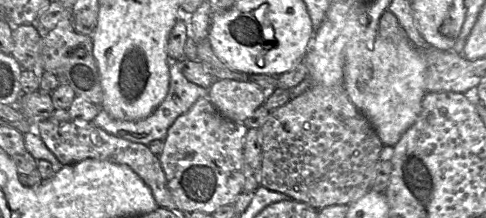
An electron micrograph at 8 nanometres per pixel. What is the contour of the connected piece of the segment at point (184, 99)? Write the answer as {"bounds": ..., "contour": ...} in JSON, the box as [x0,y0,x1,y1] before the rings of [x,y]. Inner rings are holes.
{"bounds":[93,62,208,145],"contour":[[[179,62],[170,65],[170,82],[168,93],[163,102],[146,118],[137,121],[121,121],[112,118],[100,109],[93,123],[107,133],[131,142],[149,145],[154,140],[164,140],[170,126],[182,114],[186,113],[200,97],[207,97],[208,89],[198,86],[186,79],[181,72]]]}

